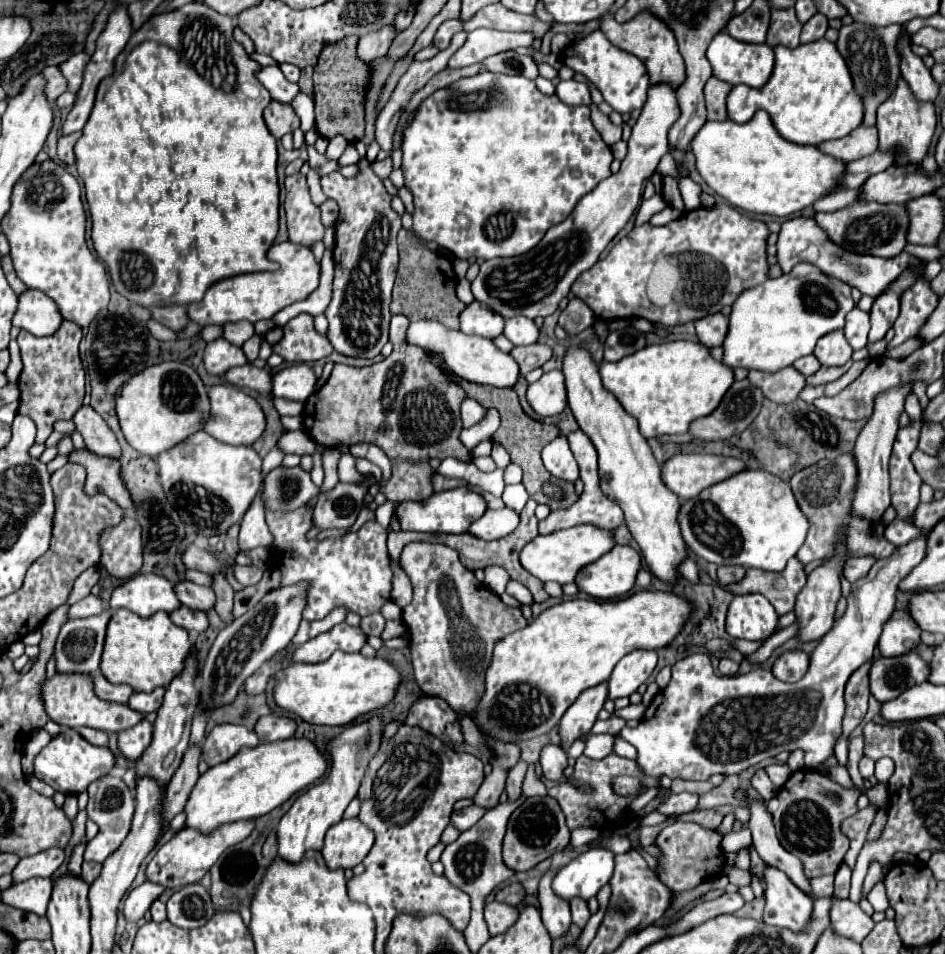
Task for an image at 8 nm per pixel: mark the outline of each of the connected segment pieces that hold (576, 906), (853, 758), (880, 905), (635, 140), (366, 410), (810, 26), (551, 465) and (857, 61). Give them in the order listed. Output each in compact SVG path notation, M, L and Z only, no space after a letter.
M573 899L573 901L571 901L571 915L573 915L573 923L579 925L581 929L585 927L585 923L587 923L589 917L591 917L591 913L589 913L589 909L587 909L587 903L585 903L583 899Z
M863 735L853 737L849 741L849 759L847 759L847 771L849 771L853 783L855 783L856 788L861 793L865 791L866 787L863 783L863 777L861 777L861 773L857 769L857 765L861 761L861 757L863 757L863 747L865 747L865 737Z
M879 881L873 889L871 889L871 893L867 895L867 899L869 899L869 903L873 905L873 909L875 911L881 911L881 913L885 913L887 909L889 909L889 903L887 903L887 895L885 895L885 885Z
M655 83L655 85L649 87L647 93L649 93L647 103L641 109L641 115L639 115L637 123L633 125L633 133L629 137L629 153L621 161L619 173L613 173L611 177L603 179L591 193L581 197L581 201L573 209L573 213L565 221L561 221L559 225L551 227L545 233L545 237L531 251L527 251L523 255L517 255L517 257L509 257L509 259L489 259L489 261L485 261L481 265L479 275L471 283L471 291L473 291L477 301L489 305L495 313L499 313L505 319L515 317L515 315L525 315L529 319L535 319L539 315L547 317L547 315L553 315L557 311L559 301L569 293L571 283L583 271L587 271L589 267L593 267L597 263L599 255L605 251L609 241L627 225L631 215L637 211L639 201L641 201L643 183L645 183L645 179L649 179L655 173L655 167L661 161L661 157L665 153L669 153L667 133L669 133L671 125L679 119L679 101L675 99L675 89L669 83Z
M393 315L391 319L391 343L393 353L383 359L381 363L373 363L369 367L349 367L349 365L335 365L331 377L321 387L321 391L315 393L315 397L309 397L303 411L303 423L317 443L323 443L327 447L333 447L335 443L375 443L379 445L389 459L397 457L399 463L393 469L393 475L389 481L381 483L381 491L387 495L389 501L403 503L403 501L425 501L434 493L431 477L434 471L430 467L429 457L457 457L461 461L469 461L469 451L459 441L459 435L463 431L461 423L461 403L467 397L463 387L429 359L429 353L423 347L409 345L405 339L405 331L409 327L409 319L405 315Z
M817 13L813 15L805 25L803 25L803 31L801 31L801 43L811 43L811 41L817 41L825 35L825 31L829 29L827 25L827 19L825 15Z
M563 435L553 439L543 449L543 463L555 479L569 481L569 483L575 483L579 479L579 465L577 465L577 461L567 445L567 439Z
M851 23L843 25L839 31L837 49L849 67L855 91L861 95L863 127L875 127L875 111L883 101L889 99L891 91L895 91L897 87L897 81L901 77L901 55L897 51L901 35L903 35L903 25L875 27L867 23Z

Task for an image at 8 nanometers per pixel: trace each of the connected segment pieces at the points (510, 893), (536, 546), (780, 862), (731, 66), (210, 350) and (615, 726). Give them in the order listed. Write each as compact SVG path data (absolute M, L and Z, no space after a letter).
M511 883L511 885L503 887L503 889L499 889L497 895L495 895L495 899L497 899L499 903L507 903L507 905L517 907L517 905L523 901L523 895L525 895L523 885L521 885L521 883Z
M583 523L579 527L555 531L555 533L549 533L549 535L539 535L533 541L529 541L521 551L521 565L531 575L541 579L543 583L555 581L555 583L567 585L567 583L575 583L577 573L585 565L593 563L595 559L599 559L603 553L611 551L613 547L615 547L615 533L613 531Z
M737 789L733 795L735 795L735 801L745 803L751 813L749 829L753 833L753 847L757 849L759 857L765 863L771 863L773 867L785 871L789 875L789 879L799 889L809 893L809 879L803 875L801 861L795 855L791 855L789 851L785 851L777 839L771 813L767 811L767 801L765 799L751 799L747 795L747 791L743 791L743 789Z
M721 31L719 35L715 35L715 39L711 41L711 45L707 49L707 59L713 67L713 75L731 85L745 83L749 87L763 87L773 71L773 49L769 45L765 45L765 43L749 45L749 43L733 39L731 35L727 35L727 31Z
M223 337L209 341L205 345L203 365L205 365L207 373L211 373L211 375L221 375L229 367L245 365L245 363L247 363L247 357L243 355L243 351L235 345L231 345L229 341L225 341Z
M611 715L607 721L597 719L595 725L593 725L593 729L591 729L591 733L611 733L611 735L617 735L625 725L627 725L625 719L617 717L617 715Z

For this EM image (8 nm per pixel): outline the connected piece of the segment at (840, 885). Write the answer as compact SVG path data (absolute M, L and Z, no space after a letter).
M841 863L839 871L835 873L835 895L837 897L849 895L849 881L851 881L851 869L847 863Z

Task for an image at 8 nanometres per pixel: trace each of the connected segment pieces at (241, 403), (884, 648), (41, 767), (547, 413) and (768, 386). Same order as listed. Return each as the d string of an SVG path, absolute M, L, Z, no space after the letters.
M213 385L209 389L211 399L211 415L205 421L205 431L215 439L229 443L229 445L253 445L265 431L267 421L261 405L235 385Z
M895 611L883 627L879 649L883 657L911 653L921 643L921 627L911 619L909 611Z
M63 729L35 757L33 775L39 777L41 781L45 781L47 785L51 785L55 791L61 791L65 795L79 795L79 793L87 791L89 783L93 783L95 779L109 775L109 771L113 767L115 767L115 755L111 753L109 747L95 747L95 745L87 743L75 729Z
M561 371L543 373L543 377L527 387L527 401L541 417L557 417L567 407L565 377Z
M785 367L775 373L765 371L749 371L749 381L755 383L765 395L765 399L773 403L793 403L803 387L807 385L805 375L799 375L795 367Z

